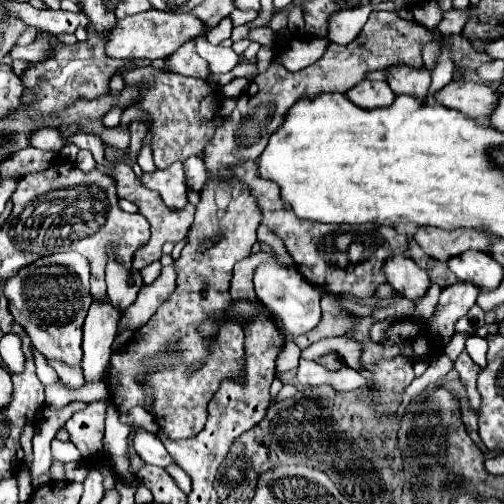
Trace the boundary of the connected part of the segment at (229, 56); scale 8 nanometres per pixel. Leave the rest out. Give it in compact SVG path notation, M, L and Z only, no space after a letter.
M205 37L197 39L197 53L209 63L211 73L229 73L239 63L239 57L231 47L213 47Z

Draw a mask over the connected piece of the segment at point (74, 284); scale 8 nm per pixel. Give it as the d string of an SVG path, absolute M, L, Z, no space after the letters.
M61 251L37 259L5 281L5 297L15 321L27 331L31 343L47 357L79 367L83 359L81 337L83 323L93 303L89 293L89 263L83 255Z

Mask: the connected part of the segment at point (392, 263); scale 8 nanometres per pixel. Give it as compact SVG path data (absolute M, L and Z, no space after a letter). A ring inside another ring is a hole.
M407 253L389 259L383 271L389 279L389 285L393 285L397 293L401 293L411 301L421 299L431 287L431 279L427 271L421 269Z

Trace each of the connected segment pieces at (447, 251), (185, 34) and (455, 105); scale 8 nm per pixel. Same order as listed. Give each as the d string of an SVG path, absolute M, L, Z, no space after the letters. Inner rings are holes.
M419 227L415 233L415 241L423 247L423 251L439 261L449 261L449 257L457 257L469 249L491 253L491 239L483 231L473 229L437 229L437 227Z
M149 9L145 13L119 19L105 35L105 51L113 59L165 59L201 31L203 23L197 21L191 13L163 13Z
M451 81L437 93L437 101L449 109L463 113L465 117L491 117L491 111L497 107L501 95L485 85L485 83L469 83L469 81Z

